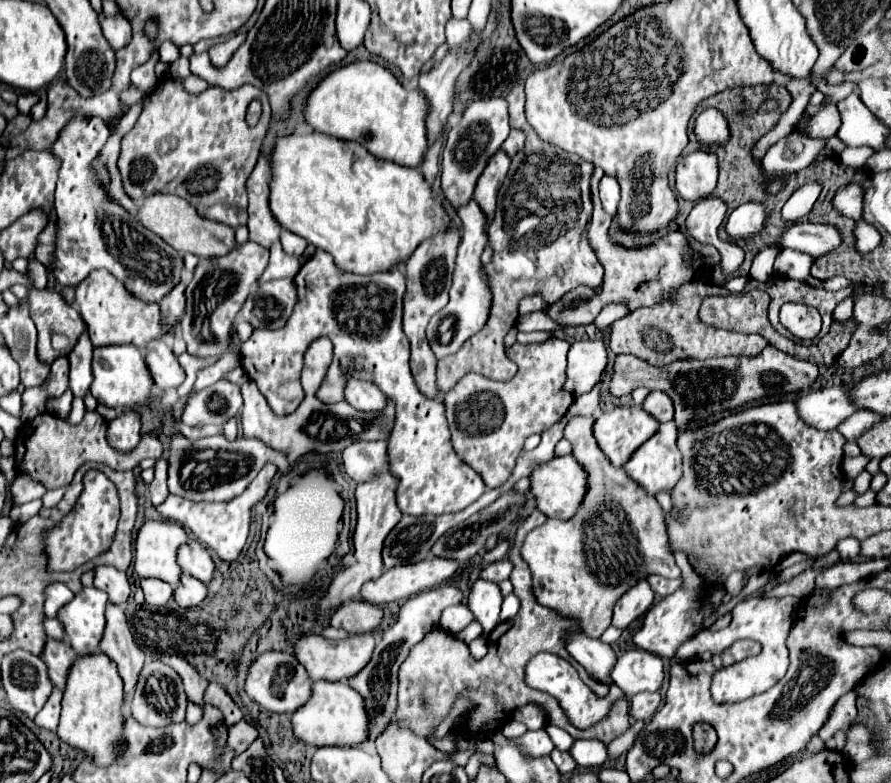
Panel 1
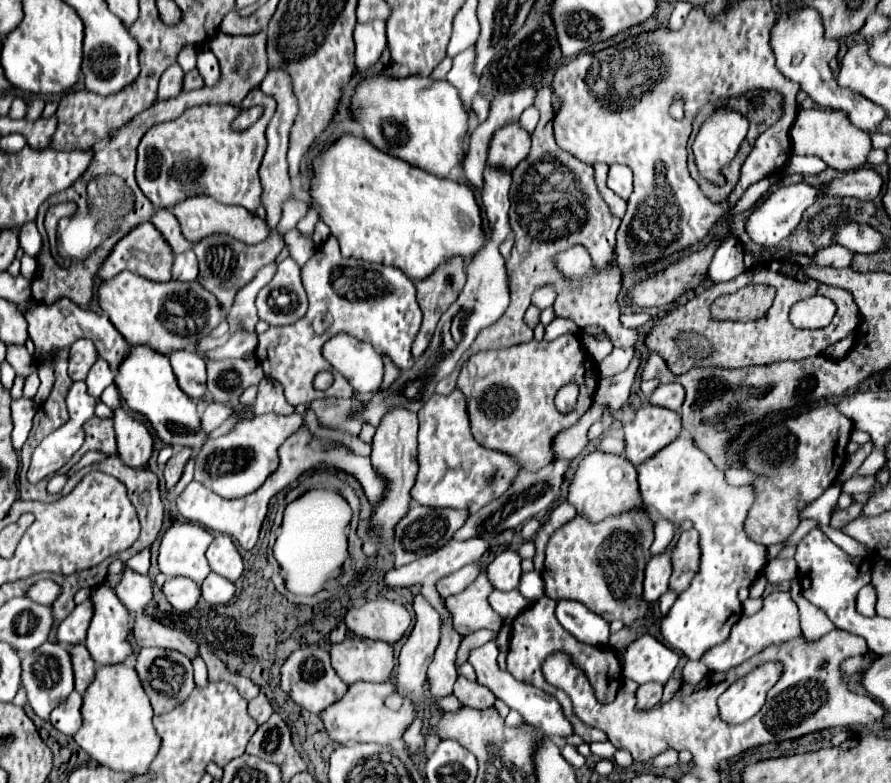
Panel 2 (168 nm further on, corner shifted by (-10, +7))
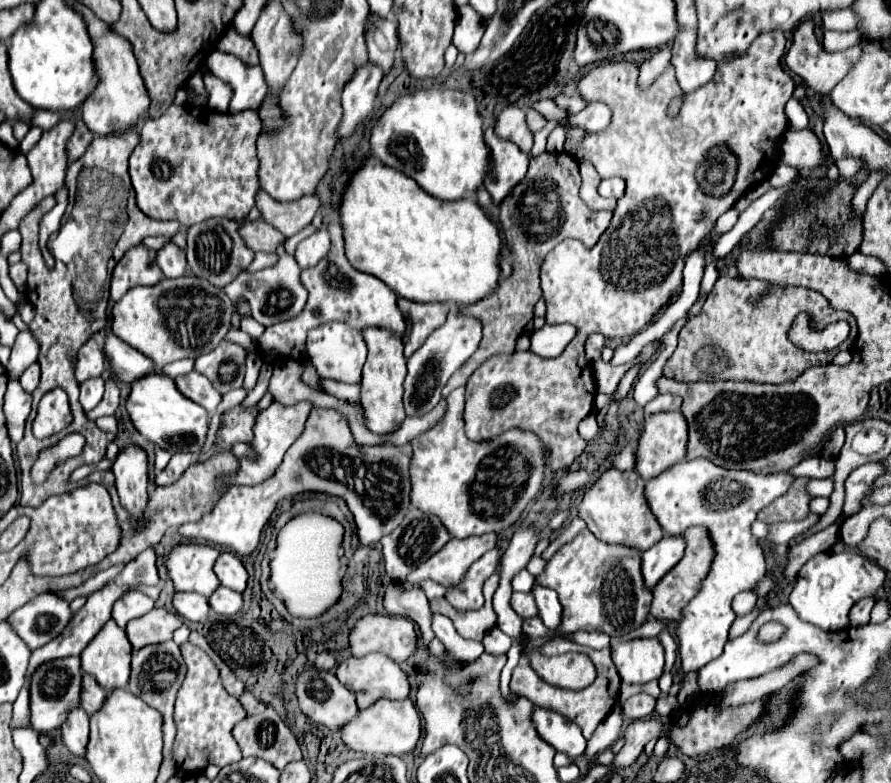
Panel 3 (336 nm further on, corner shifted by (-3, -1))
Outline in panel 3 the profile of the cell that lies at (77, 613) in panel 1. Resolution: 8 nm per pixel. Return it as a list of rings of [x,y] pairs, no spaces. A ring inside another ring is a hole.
[[[113,620],[101,628],[99,636],[81,654],[81,668],[91,674],[101,688],[113,692],[125,688],[129,682],[129,662],[131,662],[131,644],[125,636],[125,630],[117,628]]]

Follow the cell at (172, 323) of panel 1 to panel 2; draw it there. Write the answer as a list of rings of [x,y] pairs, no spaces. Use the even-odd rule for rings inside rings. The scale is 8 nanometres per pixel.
[[[192,250],[176,256],[176,264],[172,268],[172,278],[180,280],[180,282],[196,282],[198,280],[198,260]]]

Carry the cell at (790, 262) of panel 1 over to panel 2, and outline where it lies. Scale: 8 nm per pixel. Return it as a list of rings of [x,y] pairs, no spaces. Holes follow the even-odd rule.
[[[830,244],[826,248],[820,248],[816,250],[814,254],[810,254],[812,258],[812,264],[814,266],[832,266],[832,268],[842,268],[842,266],[848,266],[850,260],[852,260],[852,252],[846,250],[844,246],[838,246],[838,244]]]

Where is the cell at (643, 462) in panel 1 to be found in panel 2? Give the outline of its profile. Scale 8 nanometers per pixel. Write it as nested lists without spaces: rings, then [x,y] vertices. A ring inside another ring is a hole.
[[[684,432],[638,466],[638,484],[642,502],[650,510],[674,524],[690,520],[700,532],[700,568],[660,622],[662,642],[682,650],[690,660],[700,660],[704,650],[728,638],[732,624],[742,614],[738,590],[750,586],[766,564],[766,548],[748,540],[742,528],[754,500],[752,486],[728,486],[710,456]]]

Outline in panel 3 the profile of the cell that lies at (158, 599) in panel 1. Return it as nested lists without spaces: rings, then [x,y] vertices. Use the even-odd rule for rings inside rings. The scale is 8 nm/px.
[[[177,592],[173,598],[173,608],[177,610],[177,614],[185,620],[191,622],[201,622],[207,618],[211,606],[209,600],[201,594],[191,594],[191,592]]]

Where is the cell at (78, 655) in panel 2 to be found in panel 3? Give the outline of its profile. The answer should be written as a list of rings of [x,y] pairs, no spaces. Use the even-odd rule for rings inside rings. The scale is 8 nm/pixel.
[[[85,674],[83,676],[83,692],[81,692],[81,706],[83,706],[83,710],[89,716],[93,716],[95,712],[101,710],[105,698],[107,698],[107,692],[97,684],[97,680],[93,680],[93,676]]]

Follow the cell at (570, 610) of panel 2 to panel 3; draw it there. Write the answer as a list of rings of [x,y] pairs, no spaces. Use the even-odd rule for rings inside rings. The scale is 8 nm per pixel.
[[[535,584],[531,592],[535,596],[535,604],[537,604],[537,610],[539,610],[545,626],[555,628],[561,622],[561,612],[563,612],[559,598],[557,598],[557,592],[549,590],[541,584]]]

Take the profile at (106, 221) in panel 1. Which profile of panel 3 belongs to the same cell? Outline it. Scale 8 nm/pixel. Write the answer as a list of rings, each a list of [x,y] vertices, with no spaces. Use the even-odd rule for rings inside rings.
[[[143,244],[129,248],[117,268],[113,270],[111,280],[111,300],[119,300],[129,288],[143,284],[153,286],[163,278],[161,268],[155,264],[155,250],[145,248]]]

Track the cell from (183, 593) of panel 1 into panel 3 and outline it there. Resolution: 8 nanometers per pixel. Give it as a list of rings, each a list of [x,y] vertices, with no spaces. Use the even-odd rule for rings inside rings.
[[[221,586],[217,588],[217,594],[209,598],[209,604],[217,614],[237,614],[243,608],[243,596],[233,592],[231,588]]]

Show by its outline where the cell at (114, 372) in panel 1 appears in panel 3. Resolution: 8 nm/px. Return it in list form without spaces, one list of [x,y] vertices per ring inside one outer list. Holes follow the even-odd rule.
[[[157,372],[157,376],[149,376],[149,380],[137,380],[133,384],[129,400],[127,400],[127,412],[135,424],[135,428],[151,442],[155,442],[159,448],[169,452],[197,452],[197,446],[201,448],[205,444],[207,432],[209,432],[209,412],[195,404],[193,400],[185,398],[175,382],[163,374]]]

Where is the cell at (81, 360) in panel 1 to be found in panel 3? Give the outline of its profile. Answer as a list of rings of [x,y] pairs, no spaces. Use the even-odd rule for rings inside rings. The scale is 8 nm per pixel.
[[[91,378],[91,380],[85,380],[81,384],[79,402],[81,402],[85,412],[93,410],[101,402],[101,398],[103,398],[103,384],[105,384],[103,378]]]

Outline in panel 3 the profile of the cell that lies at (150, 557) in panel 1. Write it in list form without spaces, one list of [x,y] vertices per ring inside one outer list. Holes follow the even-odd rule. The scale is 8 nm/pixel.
[[[179,544],[169,554],[167,568],[177,590],[199,592],[211,596],[219,588],[219,580],[213,572],[219,550],[203,544]]]

